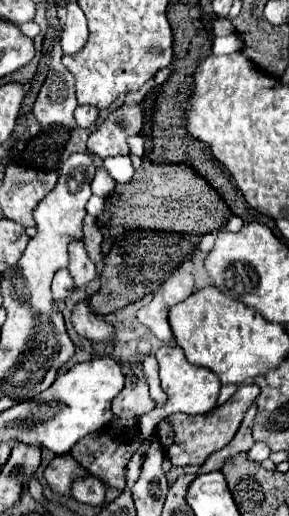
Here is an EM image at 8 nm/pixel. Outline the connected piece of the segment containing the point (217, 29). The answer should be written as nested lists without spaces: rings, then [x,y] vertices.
[[[216,18],[212,24],[212,32],[214,32],[214,36],[228,36],[234,32],[234,26],[228,18]]]

